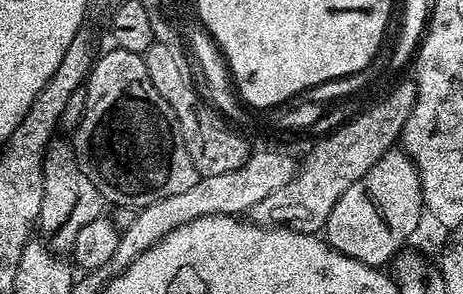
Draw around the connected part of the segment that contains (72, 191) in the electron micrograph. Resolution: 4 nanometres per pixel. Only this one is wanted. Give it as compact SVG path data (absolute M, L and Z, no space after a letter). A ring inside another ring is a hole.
M56 139L43 157L43 205L37 224L40 229L43 227L44 237L51 236L49 247L56 254L70 253L79 241L81 229L105 212L105 201L99 187L83 171L76 149L68 141L67 144Z

